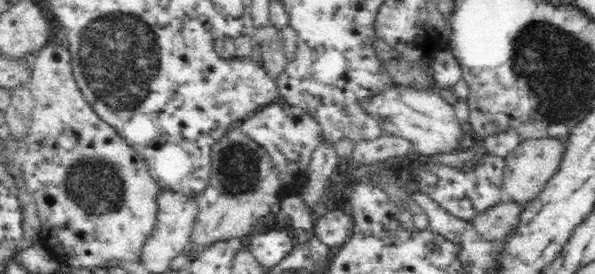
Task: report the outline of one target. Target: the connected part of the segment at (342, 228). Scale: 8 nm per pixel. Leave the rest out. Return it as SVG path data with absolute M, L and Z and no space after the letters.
M321 209L314 220L315 235L336 249L342 245L350 235L350 216L340 209Z

